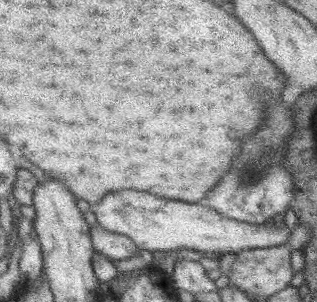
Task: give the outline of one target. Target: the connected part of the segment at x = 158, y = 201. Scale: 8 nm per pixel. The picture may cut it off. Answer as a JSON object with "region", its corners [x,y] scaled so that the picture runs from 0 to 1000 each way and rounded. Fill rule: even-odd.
{"region":[[[372,629],[328,649],[287,679],[306,715],[306,742],[328,762],[407,781],[442,825],[536,834],[565,821],[621,828],[656,844],[666,834],[751,838],[770,825],[845,821],[896,811],[918,765],[893,738],[861,752],[757,735],[681,702],[631,672],[599,675],[571,662],[524,662],[467,636]]]}

